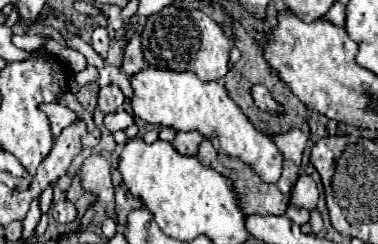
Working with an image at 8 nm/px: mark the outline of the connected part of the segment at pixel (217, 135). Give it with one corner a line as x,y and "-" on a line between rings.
146,68
130,78
134,88
134,114
148,124
170,126
174,130
196,130
212,142
218,154
234,156
248,164
264,182
272,184
282,174
282,152
272,138
260,132
242,112
242,108
228,96
220,82
202,82
194,72
170,72

